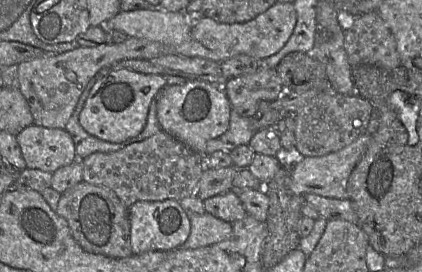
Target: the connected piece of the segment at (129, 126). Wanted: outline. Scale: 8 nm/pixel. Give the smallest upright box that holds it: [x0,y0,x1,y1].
[79,68,167,143]

